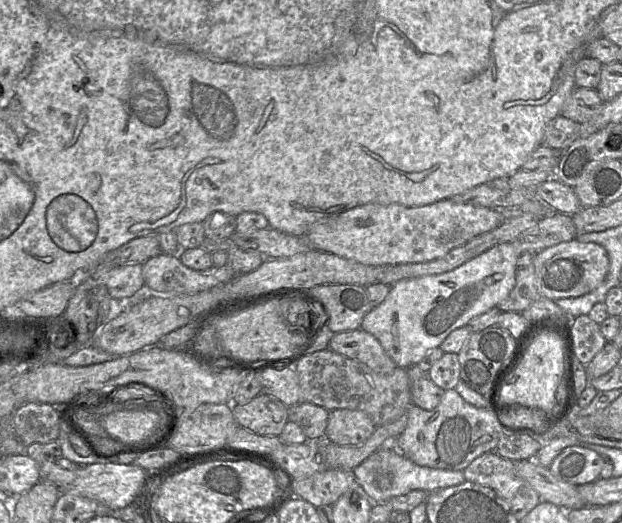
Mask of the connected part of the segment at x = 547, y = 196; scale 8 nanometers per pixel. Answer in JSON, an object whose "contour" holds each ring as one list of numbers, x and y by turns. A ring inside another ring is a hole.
{"contour":[[551,178,535,188,535,196,557,212,574,215,582,209,574,188]]}

